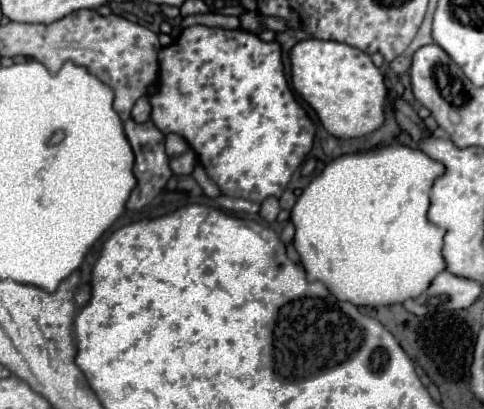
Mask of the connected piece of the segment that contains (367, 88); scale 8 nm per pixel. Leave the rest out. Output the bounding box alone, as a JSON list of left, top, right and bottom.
[290,40,388,138]

